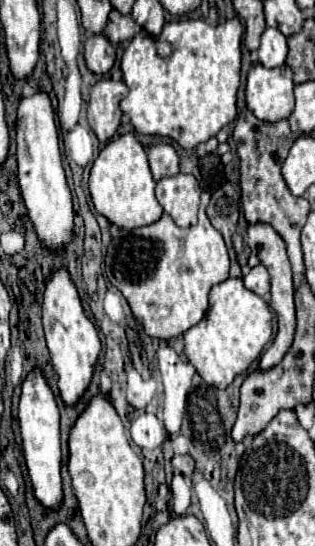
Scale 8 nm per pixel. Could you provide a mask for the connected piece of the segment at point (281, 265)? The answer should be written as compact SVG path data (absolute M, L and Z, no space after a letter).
M253 224L253 226L249 226L247 246L251 248L253 254L257 254L257 258L261 260L261 264L269 270L269 276L271 276L271 302L269 302L269 306L275 310L275 314L277 314L277 326L279 326L273 344L263 352L263 356L259 360L259 366L257 366L259 372L267 372L267 370L271 370L273 366L277 366L283 360L283 356L291 348L293 334L295 334L295 306L293 306L291 264L289 264L289 258L287 258L287 250L285 250L283 238L269 224Z

